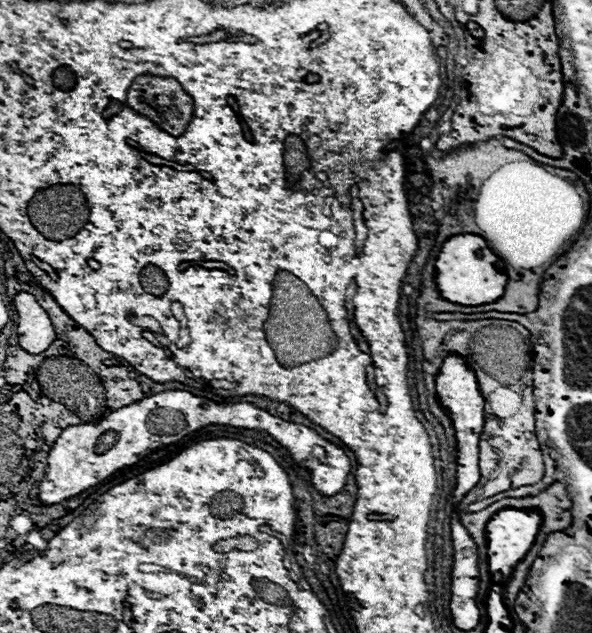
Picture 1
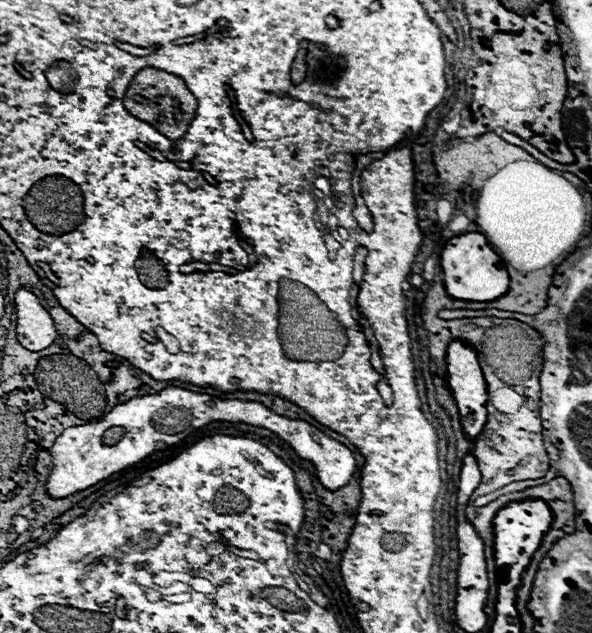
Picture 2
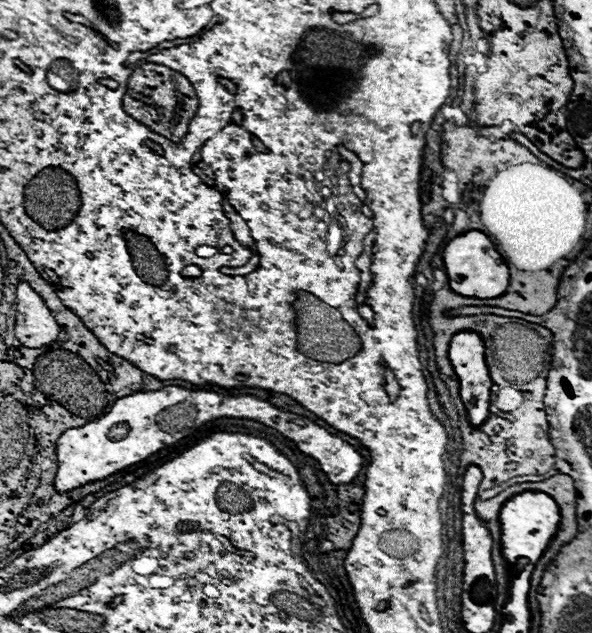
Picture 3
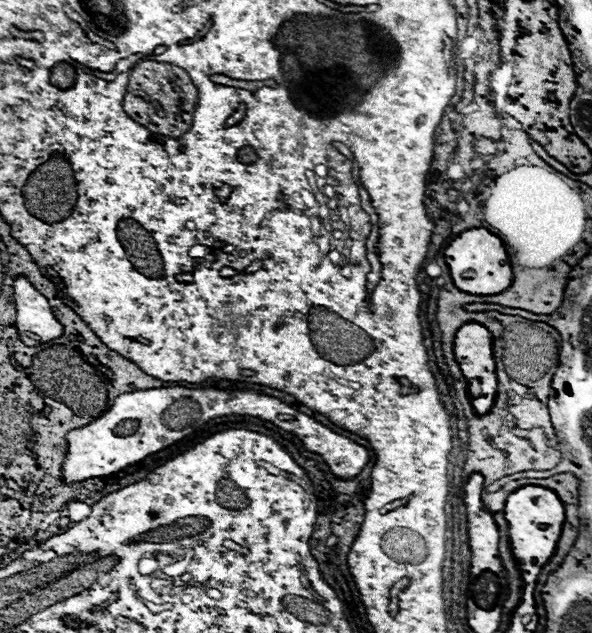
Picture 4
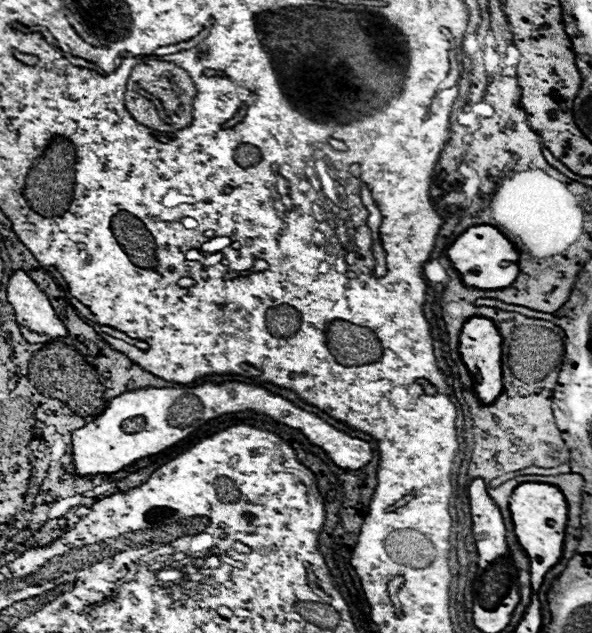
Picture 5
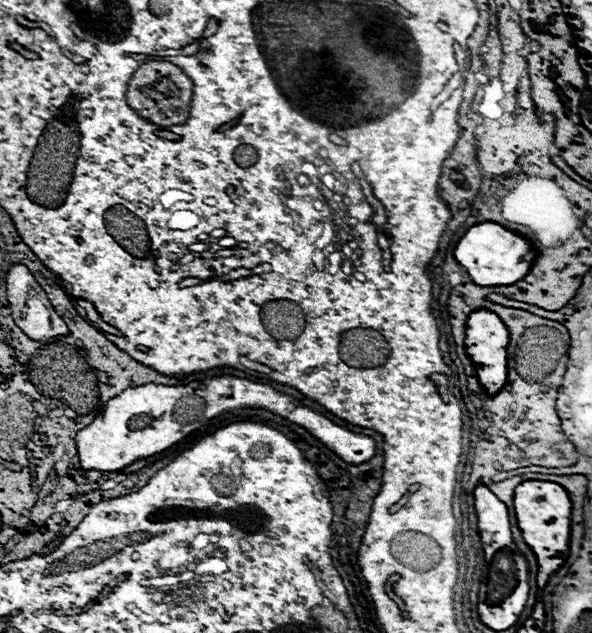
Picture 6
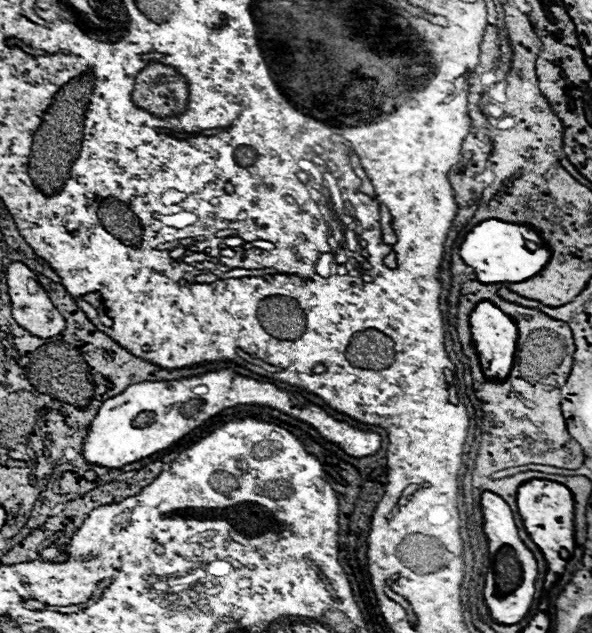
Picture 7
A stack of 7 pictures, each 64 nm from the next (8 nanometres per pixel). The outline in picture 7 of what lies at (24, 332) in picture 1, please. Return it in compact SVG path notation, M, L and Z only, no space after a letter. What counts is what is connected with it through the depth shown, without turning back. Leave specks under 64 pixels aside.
M12 262L6 268L6 282L8 282L8 296L12 302L12 316L26 332L38 338L52 338L56 334L62 334L66 330L66 322L60 316L60 312L54 308L52 300L48 298L46 290L36 280L36 274L22 262Z

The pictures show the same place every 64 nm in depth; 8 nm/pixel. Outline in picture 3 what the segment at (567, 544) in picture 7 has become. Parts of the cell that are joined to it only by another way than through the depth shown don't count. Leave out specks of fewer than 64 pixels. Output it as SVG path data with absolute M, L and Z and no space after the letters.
M524 492L520 496L510 498L502 510L500 510L500 526L502 526L502 536L500 542L504 542L502 556L512 568L521 568L515 575L509 587L510 598L501 610L501 613L516 614L516 610L528 610L527 596L530 588L530 577L534 564L538 562L540 554L546 550L552 534L558 528L560 522L560 510L556 502L542 492Z

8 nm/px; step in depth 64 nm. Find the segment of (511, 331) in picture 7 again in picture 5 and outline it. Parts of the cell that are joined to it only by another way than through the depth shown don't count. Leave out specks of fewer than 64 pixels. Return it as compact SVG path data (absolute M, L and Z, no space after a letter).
M470 318L460 332L460 358L466 364L472 380L474 380L474 392L482 404L492 404L500 392L502 392L502 362L500 362L500 344L502 338L494 326L492 320L488 318Z

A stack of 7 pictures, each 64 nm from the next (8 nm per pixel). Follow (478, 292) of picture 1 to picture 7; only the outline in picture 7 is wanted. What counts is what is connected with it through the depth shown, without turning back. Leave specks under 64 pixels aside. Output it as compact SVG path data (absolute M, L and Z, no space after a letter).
M490 218L466 234L464 242L460 244L460 258L474 270L482 284L514 284L542 270L550 258L550 250L544 246L544 240L538 236L538 232L534 232L530 226L516 226Z

